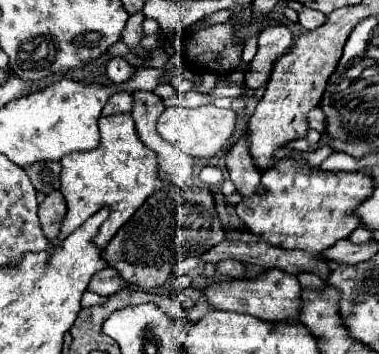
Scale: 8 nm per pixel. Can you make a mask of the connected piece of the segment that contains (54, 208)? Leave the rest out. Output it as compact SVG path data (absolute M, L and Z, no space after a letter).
M52 191L46 195L46 199L40 203L40 209L38 209L38 217L40 217L40 223L42 223L42 231L44 235L54 241L60 233L60 227L62 227L62 221L66 217L66 199L60 191Z

